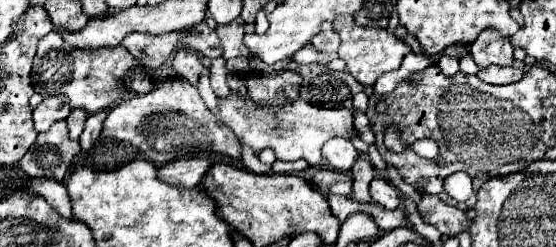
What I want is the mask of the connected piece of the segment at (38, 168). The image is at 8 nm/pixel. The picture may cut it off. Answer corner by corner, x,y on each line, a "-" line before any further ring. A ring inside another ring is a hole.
57,121
49,131
39,133
31,149
19,161
19,169
27,177
51,177
61,181
79,153
79,143
69,139
67,123

